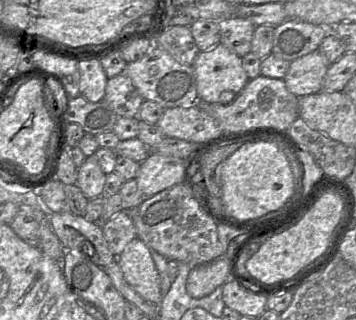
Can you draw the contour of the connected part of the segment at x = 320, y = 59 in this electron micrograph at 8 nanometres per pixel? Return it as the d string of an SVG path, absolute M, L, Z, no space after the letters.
M319 49L291 61L283 78L287 89L297 97L320 92L330 64Z

